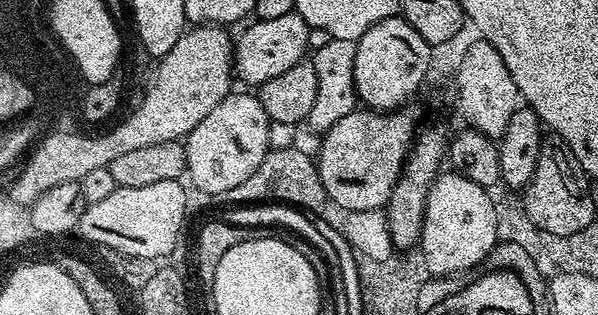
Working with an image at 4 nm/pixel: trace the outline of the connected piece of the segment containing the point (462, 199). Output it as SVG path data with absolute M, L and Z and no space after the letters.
M442 172L427 195L419 242L419 256L427 272L434 277L451 277L476 270L476 265L488 258L497 242L495 211L486 189L471 183L461 173Z

